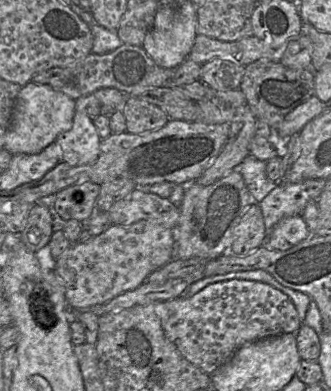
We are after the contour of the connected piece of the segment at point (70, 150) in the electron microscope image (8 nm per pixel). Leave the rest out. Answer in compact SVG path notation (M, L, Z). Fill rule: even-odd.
M87 97L75 100L75 114L70 129L60 133L56 142L62 151L62 161L79 166L94 162L100 152L101 138L86 112Z

